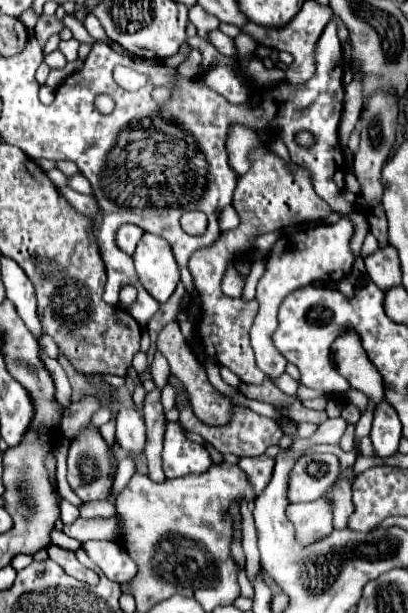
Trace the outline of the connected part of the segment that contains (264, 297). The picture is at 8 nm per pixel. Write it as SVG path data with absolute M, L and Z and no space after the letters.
M341 218L337 224L321 224L317 228L309 228L303 232L283 234L277 244L271 248L271 258L267 262L265 274L257 284L257 300L259 300L259 314L251 326L251 348L257 356L259 370L275 380L285 372L287 360L277 352L271 342L271 334L277 328L277 310L283 298L303 286L313 282L339 282L351 272L353 254L349 248L349 240L353 236L353 224L347 218Z

